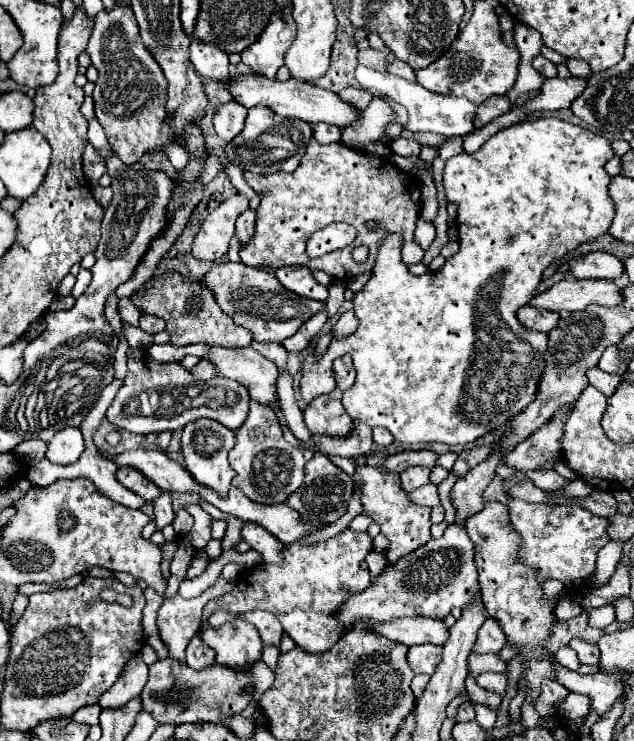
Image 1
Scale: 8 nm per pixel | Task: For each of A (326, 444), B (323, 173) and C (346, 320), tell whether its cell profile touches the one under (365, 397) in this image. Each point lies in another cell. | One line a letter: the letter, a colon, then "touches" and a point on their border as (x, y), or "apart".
A: touches (363, 423)
B: touches (400, 249)
C: touches (356, 326)

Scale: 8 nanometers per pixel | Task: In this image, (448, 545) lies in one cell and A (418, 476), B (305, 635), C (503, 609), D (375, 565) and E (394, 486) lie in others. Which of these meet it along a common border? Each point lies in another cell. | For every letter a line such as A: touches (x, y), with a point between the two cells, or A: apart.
A: apart
B: touches (348, 600)
C: touches (475, 557)
D: touches (382, 572)
E: touches (410, 553)

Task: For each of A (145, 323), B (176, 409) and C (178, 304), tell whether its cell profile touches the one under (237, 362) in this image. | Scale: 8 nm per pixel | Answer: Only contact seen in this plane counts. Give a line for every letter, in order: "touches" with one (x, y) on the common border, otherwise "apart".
A: apart
B: touches (239, 382)
C: touches (229, 346)

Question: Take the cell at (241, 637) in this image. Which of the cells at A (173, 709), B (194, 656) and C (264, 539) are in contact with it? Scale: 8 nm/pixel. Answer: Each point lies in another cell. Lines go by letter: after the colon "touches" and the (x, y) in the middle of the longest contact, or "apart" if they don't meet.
A: touches (235, 669)
B: touches (209, 646)
C: apart

